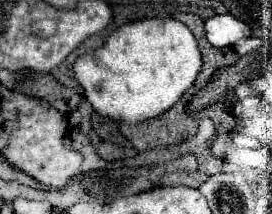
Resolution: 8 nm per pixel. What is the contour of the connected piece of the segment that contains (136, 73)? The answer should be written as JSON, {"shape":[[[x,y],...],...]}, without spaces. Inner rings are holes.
{"shape":[[[149,18],[125,24],[123,28],[115,30],[101,48],[77,58],[77,62],[73,64],[75,78],[81,84],[83,94],[91,102],[95,112],[119,124],[141,124],[149,118],[157,118],[163,112],[167,112],[185,94],[185,90],[195,84],[199,70],[201,70],[201,52],[197,40],[183,22],[173,18],[165,20]]]}

